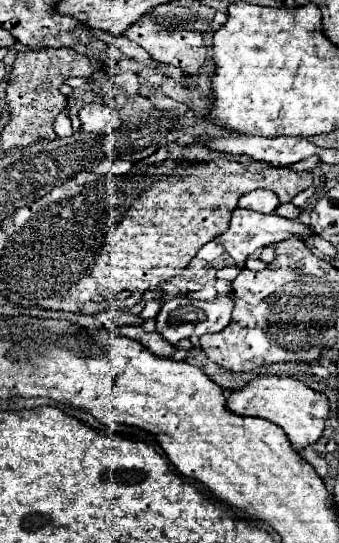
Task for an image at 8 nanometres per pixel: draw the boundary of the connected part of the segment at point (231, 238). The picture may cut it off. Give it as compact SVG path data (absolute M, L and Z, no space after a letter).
M234 208L230 218L229 229L215 240L224 247L225 251L235 260L240 268L244 268L247 258L258 248L264 248L272 242L280 242L284 238L312 238L314 234L300 222L276 216L276 214L258 214L244 208Z

